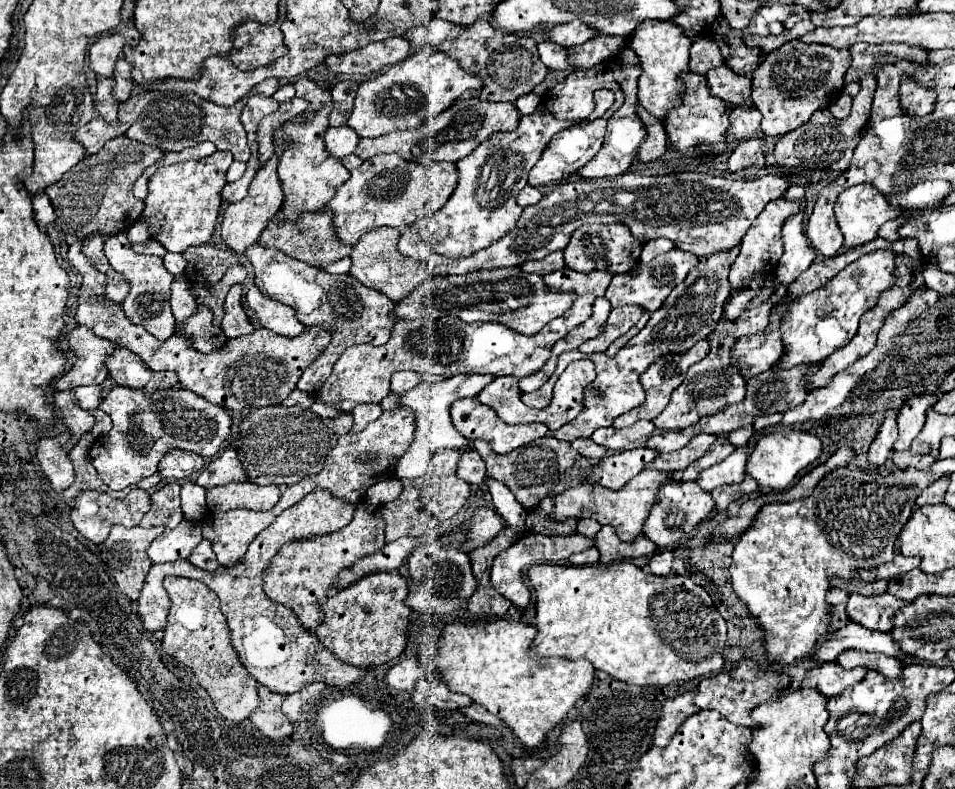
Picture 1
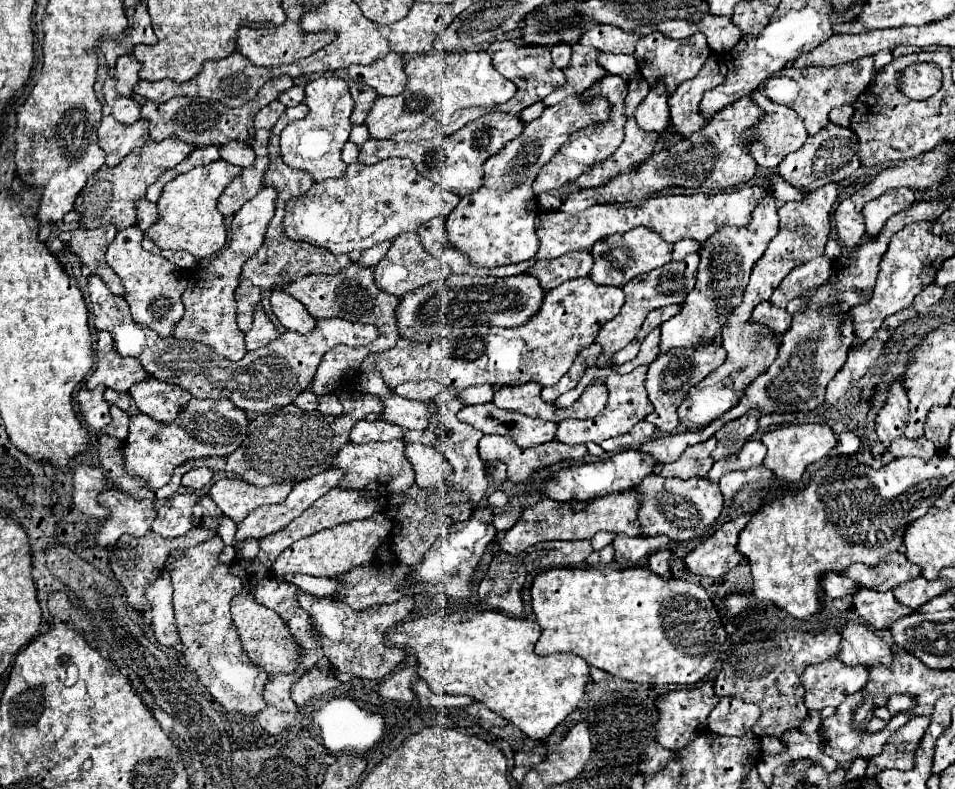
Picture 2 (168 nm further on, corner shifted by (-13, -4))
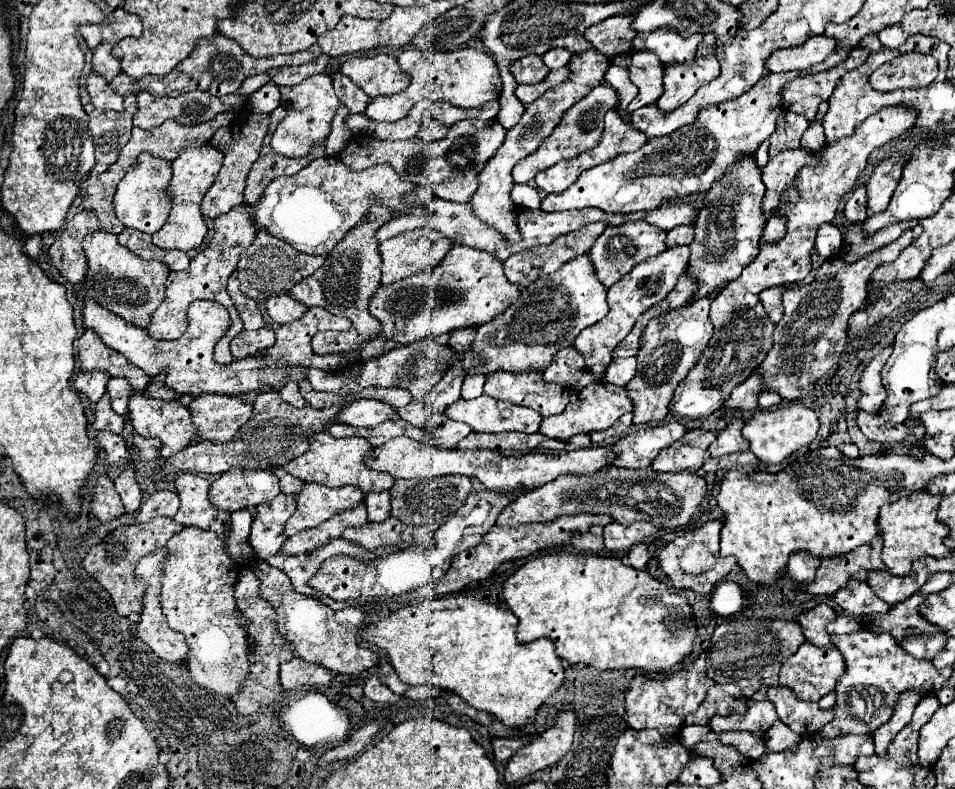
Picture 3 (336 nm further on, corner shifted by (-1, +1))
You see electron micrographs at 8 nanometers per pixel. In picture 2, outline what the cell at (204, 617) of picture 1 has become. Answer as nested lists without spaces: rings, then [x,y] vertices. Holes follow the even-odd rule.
[[[213,537],[185,549],[183,555],[173,561],[171,579],[175,619],[183,643],[183,655],[207,691],[227,711],[257,715],[265,705],[263,687],[267,683],[267,673],[261,667],[251,667],[251,659],[243,651],[237,637],[237,629],[229,613],[229,603],[235,595],[241,593],[243,583],[239,577],[231,575],[229,563],[219,561],[223,547],[225,543],[221,537]]]

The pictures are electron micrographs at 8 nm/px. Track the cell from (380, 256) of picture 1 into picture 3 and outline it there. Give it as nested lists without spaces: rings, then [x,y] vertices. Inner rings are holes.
[[[419,228],[419,230],[403,232],[395,238],[389,238],[387,242],[383,242],[379,246],[379,254],[381,254],[381,260],[383,260],[381,284],[385,286],[385,284],[391,284],[391,282],[403,280],[407,276],[413,276],[413,274],[417,274],[425,268],[435,268],[443,260],[443,256],[447,254],[449,248],[451,248],[451,242],[431,228]]]

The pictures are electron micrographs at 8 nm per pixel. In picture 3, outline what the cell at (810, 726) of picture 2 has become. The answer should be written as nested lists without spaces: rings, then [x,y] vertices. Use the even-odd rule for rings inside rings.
[[[785,686],[759,688],[753,694],[753,700],[773,702],[779,720],[799,734],[813,734],[833,718],[833,710],[821,710],[817,702],[797,700],[793,692]]]

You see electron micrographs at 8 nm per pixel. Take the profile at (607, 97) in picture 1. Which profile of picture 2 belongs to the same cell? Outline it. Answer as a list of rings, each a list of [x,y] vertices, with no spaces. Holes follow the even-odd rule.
[[[569,95],[561,103],[547,107],[543,115],[531,123],[525,125],[523,133],[517,137],[517,141],[511,141],[503,153],[497,153],[495,157],[489,157],[485,163],[485,179],[479,191],[471,193],[471,197],[463,197],[459,205],[451,211],[447,219],[447,233],[451,239],[451,245],[461,249],[465,255],[471,257],[471,261],[479,267],[497,267],[497,265],[509,265],[509,263],[521,263],[531,257],[535,257],[539,249],[539,239],[535,233],[535,211],[537,211],[537,199],[531,189],[531,183],[535,181],[539,169],[553,159],[553,155],[559,151],[559,147],[569,139],[571,133],[593,125],[603,123],[609,117],[609,101],[601,95],[593,99],[583,99],[581,95]]]

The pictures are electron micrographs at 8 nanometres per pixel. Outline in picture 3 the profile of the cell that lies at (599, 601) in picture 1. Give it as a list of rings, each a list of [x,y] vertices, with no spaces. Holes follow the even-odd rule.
[[[555,552],[555,554],[545,554],[545,556],[537,556],[527,560],[503,586],[503,596],[505,602],[509,604],[511,612],[519,618],[519,626],[517,626],[517,640],[521,644],[525,642],[533,642],[537,638],[551,638],[557,646],[557,654],[567,660],[569,664],[577,664],[583,662],[587,666],[593,666],[597,670],[625,670],[625,668],[639,668],[645,672],[653,672],[653,674],[669,674],[675,666],[679,666],[693,650],[695,638],[697,638],[697,624],[695,624],[695,616],[691,610],[691,604],[687,602],[687,598],[679,592],[671,592],[667,588],[665,582],[653,578],[647,570],[637,570],[631,568],[627,564],[623,564],[619,558],[613,556],[585,556],[585,554],[575,554],[575,552]]]

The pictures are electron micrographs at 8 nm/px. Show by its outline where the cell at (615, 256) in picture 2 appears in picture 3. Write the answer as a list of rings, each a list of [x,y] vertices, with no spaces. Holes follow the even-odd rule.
[[[627,222],[621,226],[607,226],[603,230],[603,234],[595,240],[595,244],[589,250],[589,258],[593,262],[595,268],[595,276],[597,280],[609,288],[613,286],[617,280],[621,280],[627,272],[631,272],[633,266],[637,266],[639,262],[657,256],[665,250],[665,234],[663,230],[649,226],[647,222]]]

